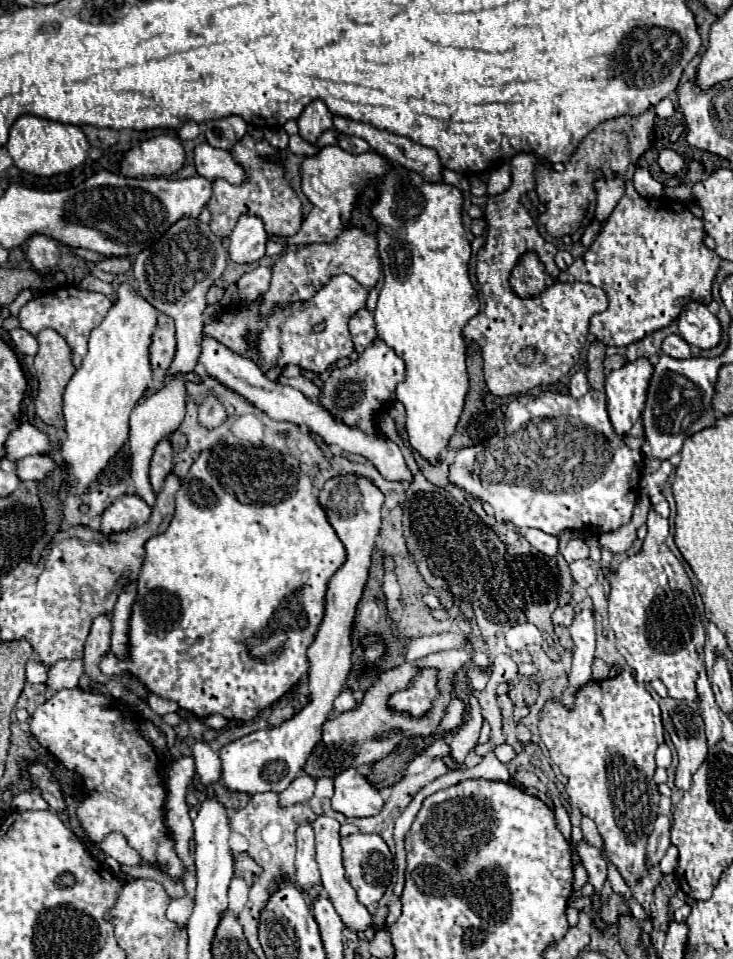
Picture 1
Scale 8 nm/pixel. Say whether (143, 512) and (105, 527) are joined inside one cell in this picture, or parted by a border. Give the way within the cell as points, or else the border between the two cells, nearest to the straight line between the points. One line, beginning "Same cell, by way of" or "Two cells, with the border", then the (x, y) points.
Same cell, by way of (133, 511)

